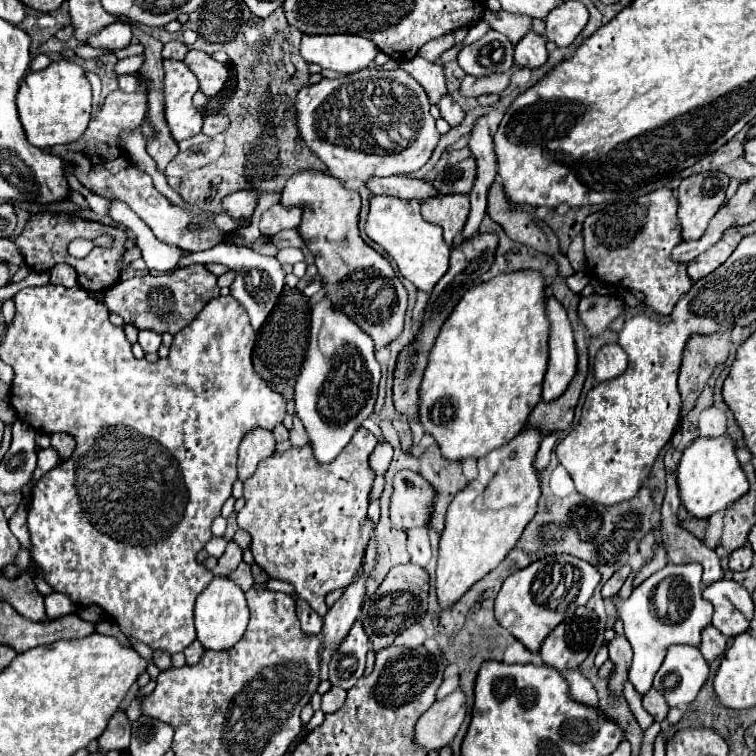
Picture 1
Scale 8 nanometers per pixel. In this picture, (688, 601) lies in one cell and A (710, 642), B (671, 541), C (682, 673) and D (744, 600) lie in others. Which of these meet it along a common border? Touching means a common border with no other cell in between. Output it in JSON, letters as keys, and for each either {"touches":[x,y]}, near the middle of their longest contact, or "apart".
{"A":{"touches":[701,633]},"B":{"touches":[691,562]},"C":{"touches":[665,655]},"D":{"touches":[709,602]}}

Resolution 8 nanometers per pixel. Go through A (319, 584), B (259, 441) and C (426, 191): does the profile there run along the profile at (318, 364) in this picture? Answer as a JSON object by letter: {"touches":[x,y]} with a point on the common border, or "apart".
{"A":{"touches":[337,455]},"B":"apart","C":"apart"}

